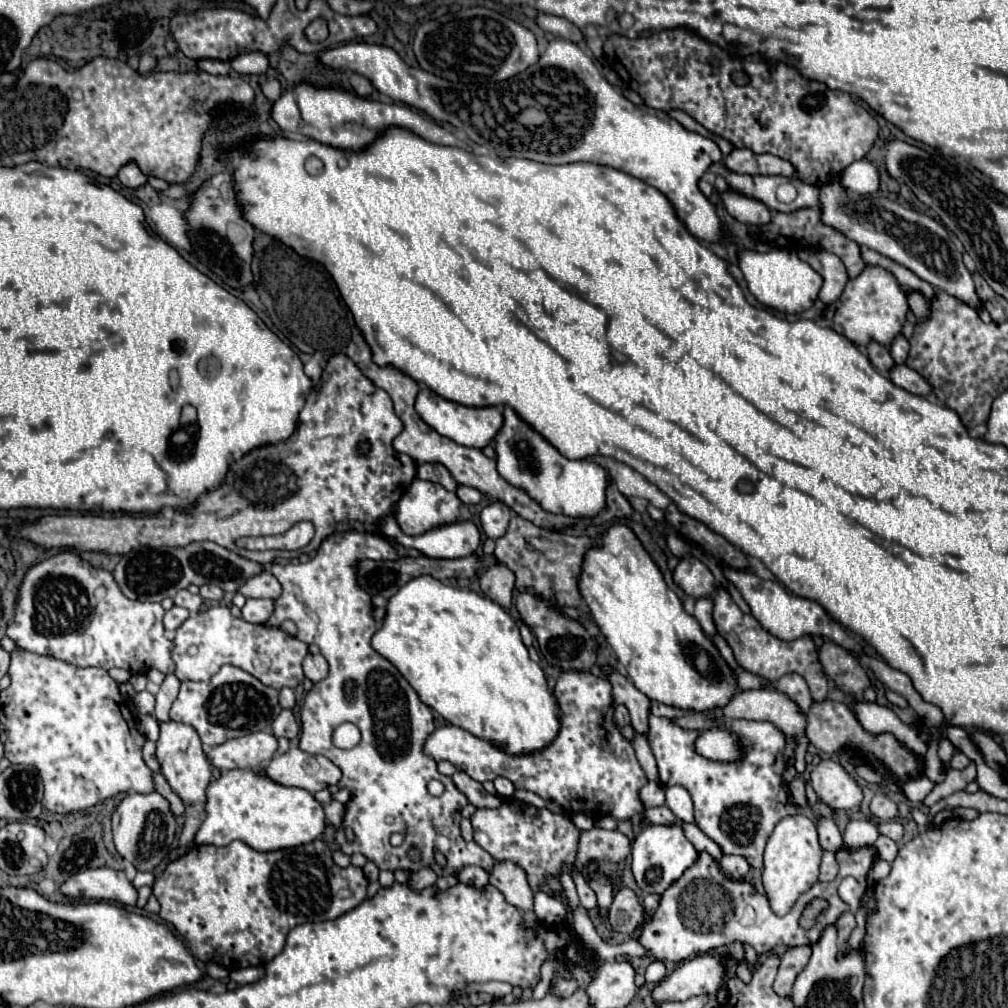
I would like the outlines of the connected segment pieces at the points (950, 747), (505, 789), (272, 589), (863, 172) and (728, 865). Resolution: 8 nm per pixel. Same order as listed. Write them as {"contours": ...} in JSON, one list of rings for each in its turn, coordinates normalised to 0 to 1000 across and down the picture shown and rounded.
{"contours":[[[[938,731],[932,733],[932,752],[936,758],[941,758],[947,745],[949,745],[949,743],[947,743],[947,739],[945,739],[941,733],[938,733]]],[[[493,771],[493,773],[489,775],[489,779],[491,779],[491,783],[493,783],[493,789],[495,789],[495,791],[499,791],[499,793],[509,791],[511,781],[507,779],[507,775],[505,775],[505,773],[501,773],[501,771]]],[[[261,566],[257,568],[257,572],[251,572],[249,576],[245,576],[245,580],[237,584],[237,588],[241,588],[243,592],[275,594],[279,590],[279,578],[267,566]]],[[[854,158],[854,160],[844,162],[840,168],[836,168],[836,172],[832,174],[832,182],[840,189],[860,193],[860,191],[868,191],[872,188],[872,174],[862,160]]],[[[719,848],[715,854],[713,854],[717,866],[725,872],[737,872],[739,866],[743,864],[743,856],[739,850],[735,848]]]]}

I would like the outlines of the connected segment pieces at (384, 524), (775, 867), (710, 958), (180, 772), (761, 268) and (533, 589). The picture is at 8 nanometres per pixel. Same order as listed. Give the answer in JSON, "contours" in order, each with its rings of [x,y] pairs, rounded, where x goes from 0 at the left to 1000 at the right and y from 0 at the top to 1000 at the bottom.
{"contours":[[[[382,513],[376,521],[378,529],[382,533],[390,533],[404,545],[414,545],[424,553],[439,553],[439,555],[451,555],[451,553],[463,553],[471,549],[475,543],[475,527],[467,517],[453,517],[447,521],[439,521],[436,525],[428,525],[416,533],[404,533],[398,529],[392,513]]],[[[783,809],[783,811],[777,811],[769,818],[769,822],[759,838],[757,866],[755,866],[759,888],[761,888],[765,904],[769,908],[783,906],[783,902],[793,892],[793,888],[799,886],[801,882],[805,882],[807,876],[811,876],[814,846],[816,846],[816,842],[811,832],[811,820],[803,811],[799,811],[799,809],[785,811]]],[[[691,947],[678,953],[656,977],[650,979],[648,991],[652,997],[658,993],[680,993],[689,987],[709,987],[719,973],[719,959],[725,947]]],[[[162,715],[158,717],[158,733],[156,733],[156,753],[160,757],[160,767],[166,771],[170,783],[182,793],[184,799],[188,797],[201,797],[203,783],[209,773],[209,757],[201,747],[199,733],[189,719],[176,717],[176,715]]],[[[768,246],[765,251],[735,249],[733,265],[749,297],[775,311],[795,311],[803,307],[816,283],[816,275],[807,269],[799,259],[795,259],[789,249],[780,246]]],[[[511,511],[499,533],[491,535],[491,553],[495,559],[503,561],[513,572],[513,584],[537,590],[541,594],[551,594],[557,602],[570,602],[576,598],[572,574],[576,568],[576,557],[580,547],[590,537],[582,531],[568,533],[555,527],[543,527],[527,517]]]]}

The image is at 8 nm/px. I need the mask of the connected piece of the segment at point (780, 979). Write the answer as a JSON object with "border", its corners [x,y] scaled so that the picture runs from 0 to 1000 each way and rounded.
{"border":[[[799,938],[799,939],[783,939],[775,951],[775,957],[773,957],[773,965],[769,969],[769,975],[767,975],[767,981],[771,987],[775,989],[781,989],[785,985],[785,979],[791,971],[791,967],[799,961],[799,957],[803,955],[803,949],[805,949],[805,939]]]}

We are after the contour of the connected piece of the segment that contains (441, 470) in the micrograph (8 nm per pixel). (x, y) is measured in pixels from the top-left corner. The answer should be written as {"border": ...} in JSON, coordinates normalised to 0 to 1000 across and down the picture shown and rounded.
{"border":[[[420,459],[420,461],[416,461],[414,463],[414,473],[438,479],[443,487],[451,487],[455,483],[455,479],[447,473],[443,463],[438,461],[438,459]]]}

